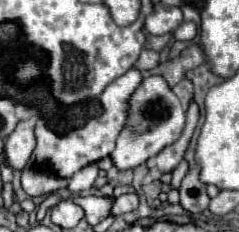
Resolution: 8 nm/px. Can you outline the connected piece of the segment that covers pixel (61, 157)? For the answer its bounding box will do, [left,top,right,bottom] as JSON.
[31,68,141,178]

